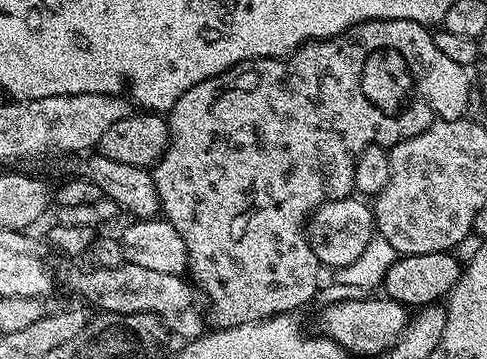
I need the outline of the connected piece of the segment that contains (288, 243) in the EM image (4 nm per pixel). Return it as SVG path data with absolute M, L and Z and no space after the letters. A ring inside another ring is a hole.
M365 19L361 23L356 23L354 27L347 28L344 34L334 35L331 39L313 39L309 43L304 43L302 47L298 47L286 57L247 59L231 70L209 77L193 85L193 89L181 93L181 97L175 100L169 112L171 140L165 153L151 171L151 176L157 185L162 214L167 222L172 223L183 234L187 246L190 278L201 292L202 298L206 302L207 299L211 302L209 315L210 318L211 315L215 318L214 326L219 329L236 327L242 323L255 323L258 319L270 319L272 315L295 313L298 307L305 306L314 295L316 298L321 287L321 282L319 283L321 264L307 240L305 224L310 220L311 214L325 201L339 201L348 198L355 191L355 166L360 153L366 147L374 144L376 147L390 149L399 142L429 129L438 119L464 118L468 114L467 102L471 99L471 79L467 75L470 75L468 68L457 65L457 61L445 57L445 53L437 49L434 34L424 24L408 19ZM367 70L384 71L389 79L403 74L405 85L395 101L395 119L391 115L386 116L367 96L367 91L363 88L363 74Z

